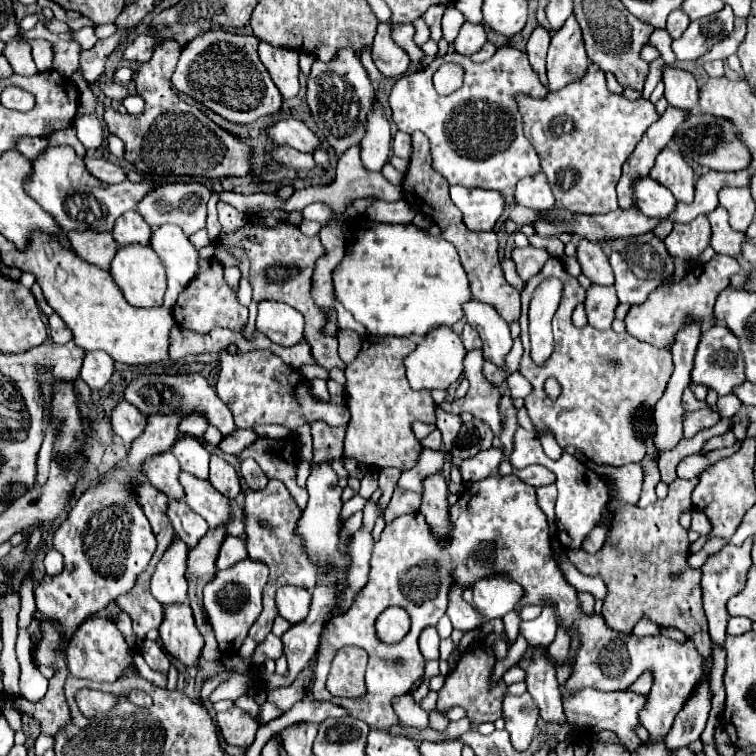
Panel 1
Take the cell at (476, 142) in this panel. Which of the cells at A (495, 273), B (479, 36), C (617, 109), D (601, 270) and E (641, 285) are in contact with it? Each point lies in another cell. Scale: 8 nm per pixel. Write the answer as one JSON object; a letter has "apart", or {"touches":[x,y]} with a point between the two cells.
{"A":{"touches":[431,161]},"B":{"touches":[461,54]},"C":{"touches":[522,123]},"D":"apart","E":"apart"}

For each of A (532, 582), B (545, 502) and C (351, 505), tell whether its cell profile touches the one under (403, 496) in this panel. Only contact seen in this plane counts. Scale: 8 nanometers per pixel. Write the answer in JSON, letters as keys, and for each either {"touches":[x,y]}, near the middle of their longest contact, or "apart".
{"A":{"touches":[401,514]},"B":"apart","C":"apart"}

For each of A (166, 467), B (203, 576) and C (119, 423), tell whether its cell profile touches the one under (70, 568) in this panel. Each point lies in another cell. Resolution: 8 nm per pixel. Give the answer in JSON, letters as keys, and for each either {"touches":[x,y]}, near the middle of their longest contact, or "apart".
{"A":{"touches":[151,457]},"B":"apart","C":{"touches":[143,431]}}

